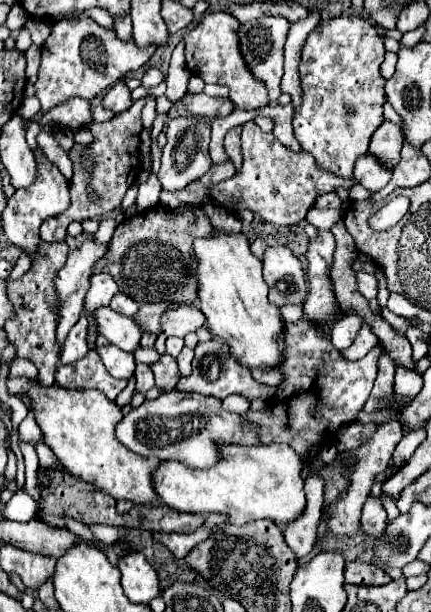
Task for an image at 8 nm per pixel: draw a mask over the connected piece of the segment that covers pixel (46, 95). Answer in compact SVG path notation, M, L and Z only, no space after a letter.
M65 18L53 24L49 38L43 44L35 96L41 100L43 112L73 96L91 100L93 96L105 92L123 74L141 68L149 58L151 50L139 50L133 40L119 40L115 32L99 26L93 18Z

